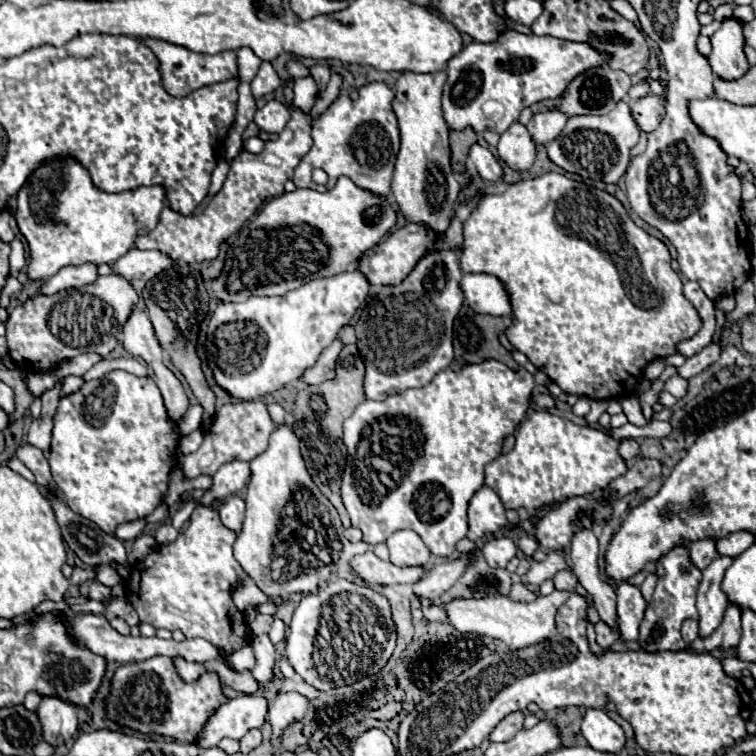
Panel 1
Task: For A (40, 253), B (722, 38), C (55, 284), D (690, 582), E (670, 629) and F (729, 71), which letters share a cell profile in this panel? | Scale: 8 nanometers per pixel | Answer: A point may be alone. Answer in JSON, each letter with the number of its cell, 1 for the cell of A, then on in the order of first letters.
{"A":1,"B":2,"C":3,"D":4,"E":4,"F":2}

